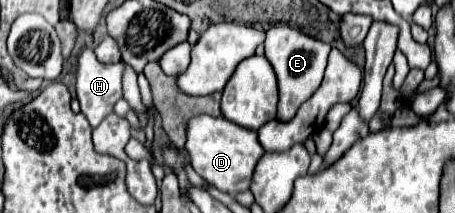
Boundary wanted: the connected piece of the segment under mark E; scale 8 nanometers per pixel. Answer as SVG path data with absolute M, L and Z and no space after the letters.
M287 24L271 26L265 32L263 46L265 46L265 58L271 62L273 72L277 76L277 86L279 86L277 120L289 122L295 116L297 108L319 88L331 46L321 40L315 40L295 28L289 28Z

